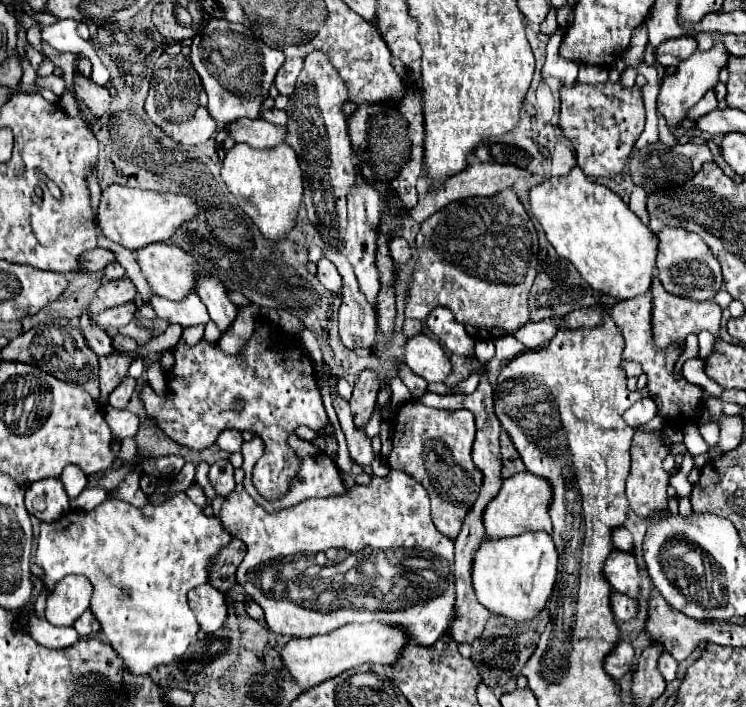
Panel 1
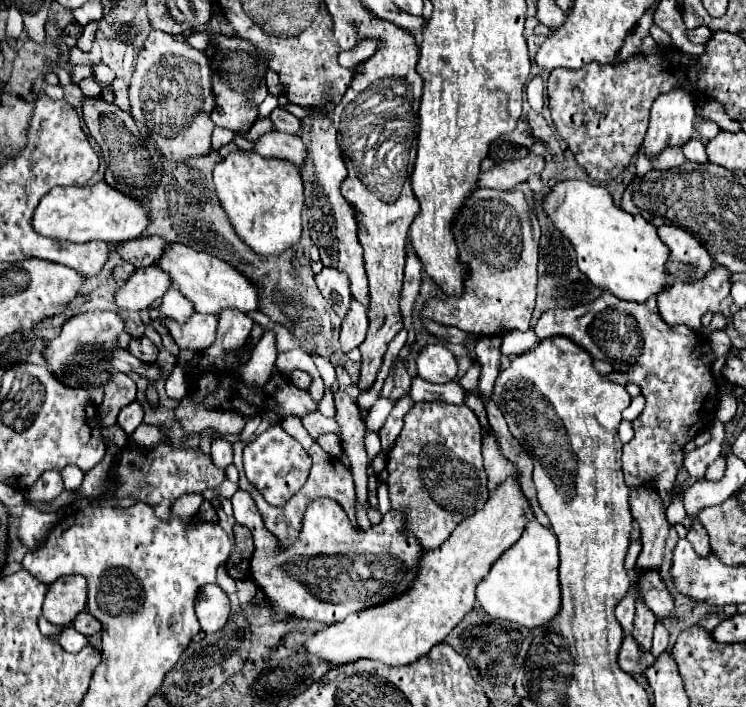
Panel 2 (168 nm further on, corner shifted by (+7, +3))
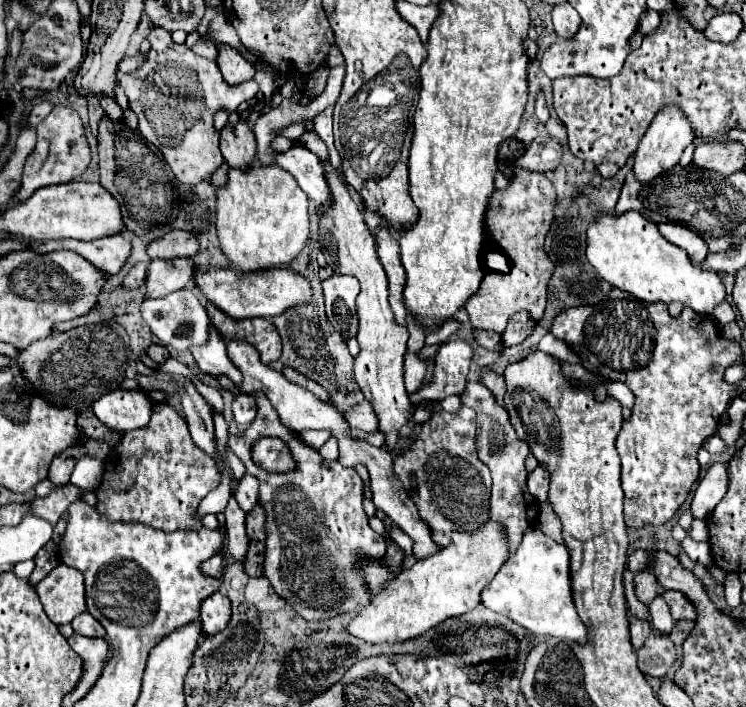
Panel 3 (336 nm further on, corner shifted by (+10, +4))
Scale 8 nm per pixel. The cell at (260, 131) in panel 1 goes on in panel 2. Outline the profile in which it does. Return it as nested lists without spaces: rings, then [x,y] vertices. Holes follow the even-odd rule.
[[[278,131],[264,133],[256,141],[254,151],[260,153],[262,157],[290,161],[296,167],[302,167],[306,159],[306,145],[302,143],[302,139],[298,135],[288,135],[288,133],[278,133]]]

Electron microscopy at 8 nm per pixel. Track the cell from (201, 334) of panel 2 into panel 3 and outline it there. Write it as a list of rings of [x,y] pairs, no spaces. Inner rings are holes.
[[[209,326],[209,342],[205,342],[205,346],[193,348],[191,354],[203,374],[211,376],[225,374],[233,382],[241,382],[241,372],[227,358],[225,340],[221,338],[221,334],[217,334],[217,330],[213,330],[213,326]]]

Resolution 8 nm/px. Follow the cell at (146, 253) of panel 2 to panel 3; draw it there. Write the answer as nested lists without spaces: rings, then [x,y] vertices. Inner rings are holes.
[[[171,230],[165,236],[147,244],[149,258],[163,258],[163,260],[189,258],[197,254],[197,250],[199,250],[199,244],[195,240],[195,234],[185,230]]]

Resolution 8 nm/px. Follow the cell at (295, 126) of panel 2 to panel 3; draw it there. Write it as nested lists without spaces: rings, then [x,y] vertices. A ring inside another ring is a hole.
[[[305,130],[303,132],[303,136],[299,138],[299,144],[303,144],[305,148],[309,148],[313,154],[317,154],[319,158],[329,158],[329,154],[327,154],[327,146],[325,146],[325,142],[317,136],[317,132],[315,130]]]

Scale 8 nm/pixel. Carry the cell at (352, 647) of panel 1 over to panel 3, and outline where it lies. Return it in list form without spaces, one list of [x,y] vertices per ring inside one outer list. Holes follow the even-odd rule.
[[[489,520],[477,532],[453,532],[449,546],[401,570],[389,586],[371,596],[371,602],[343,630],[367,644],[401,644],[413,640],[447,618],[475,610],[481,604],[481,588],[493,580],[505,558],[509,558],[509,540],[499,522]]]

